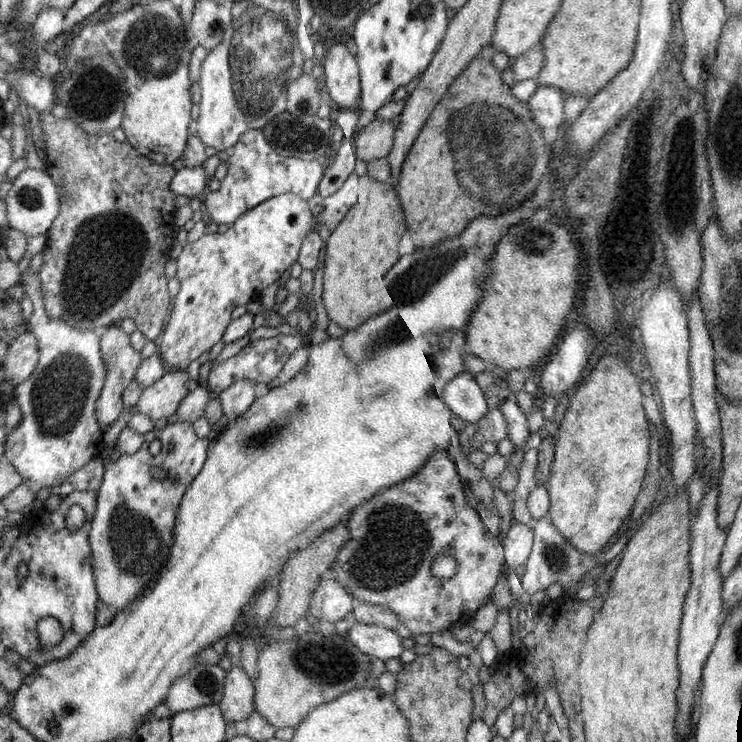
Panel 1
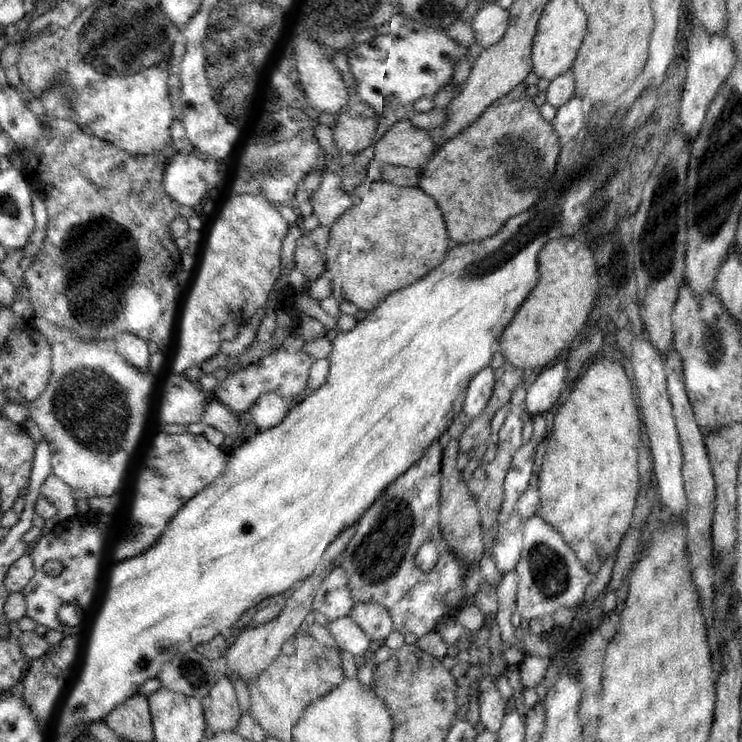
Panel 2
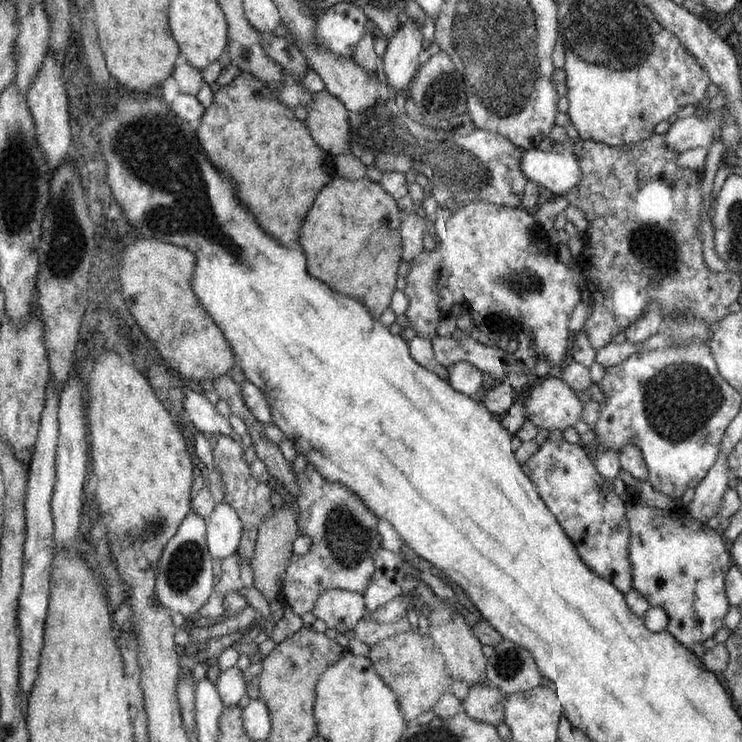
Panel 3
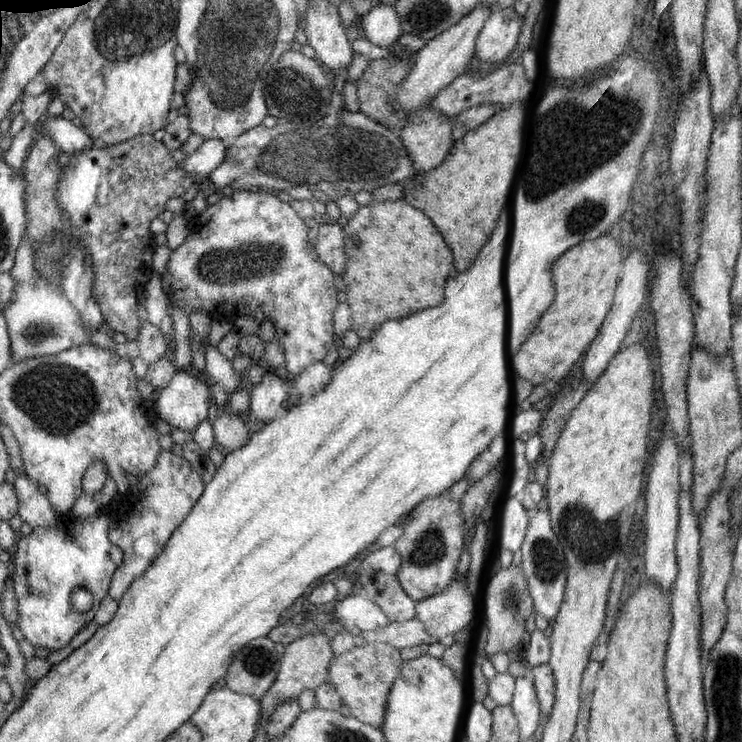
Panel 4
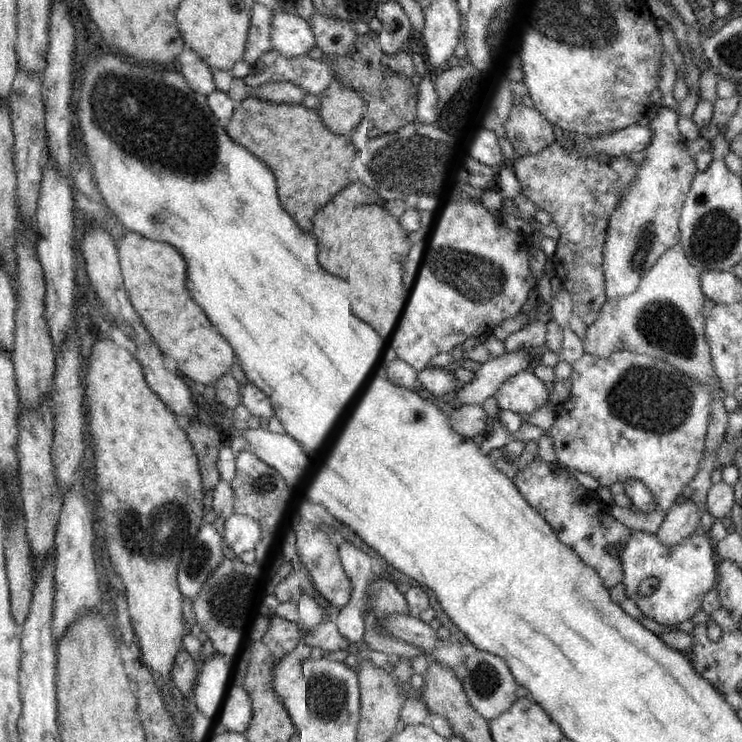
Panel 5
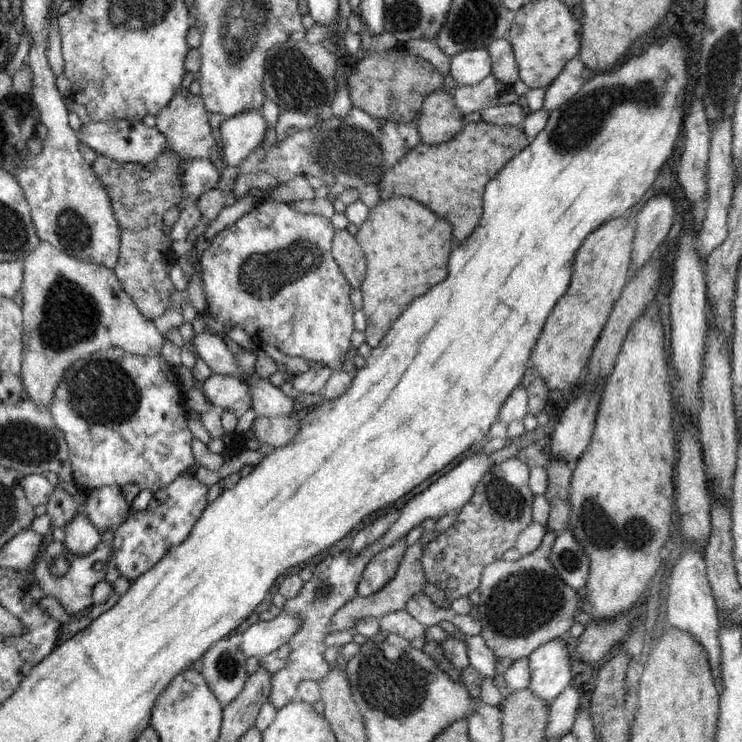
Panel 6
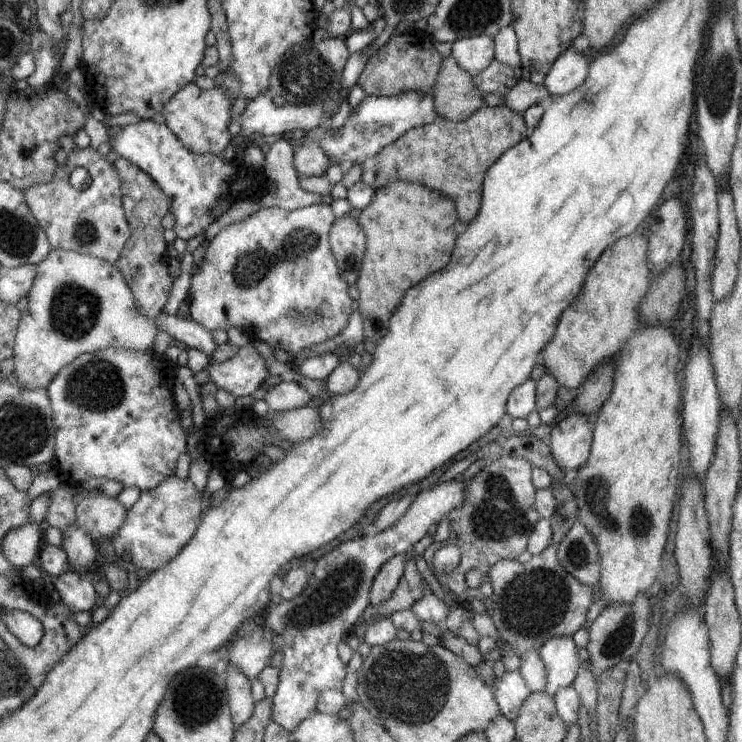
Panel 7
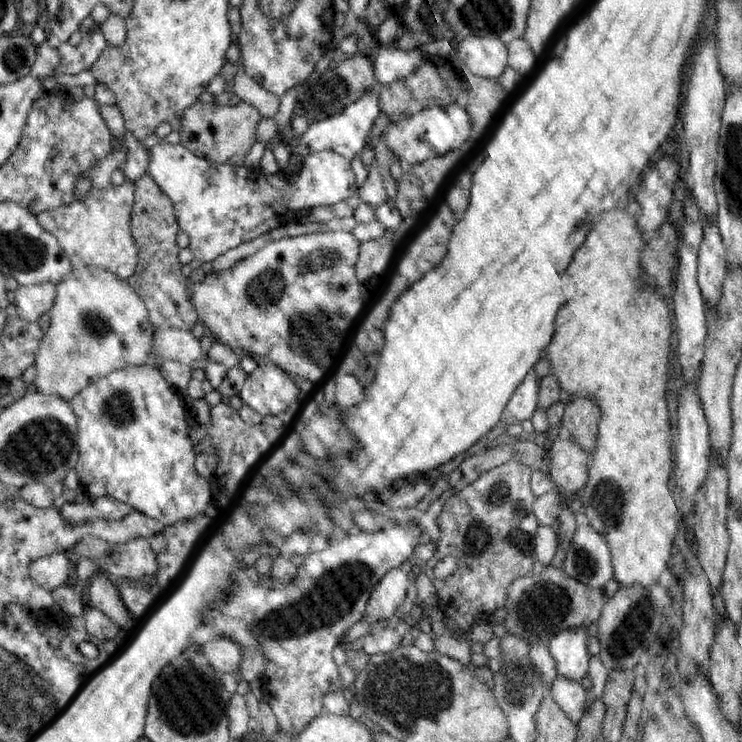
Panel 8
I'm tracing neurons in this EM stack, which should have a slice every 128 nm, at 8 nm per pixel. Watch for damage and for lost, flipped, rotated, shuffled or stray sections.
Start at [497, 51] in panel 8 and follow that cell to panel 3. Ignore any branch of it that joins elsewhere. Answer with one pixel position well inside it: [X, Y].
[259, 11]

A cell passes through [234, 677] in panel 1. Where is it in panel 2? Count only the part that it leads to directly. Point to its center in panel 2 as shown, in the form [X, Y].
[222, 712]

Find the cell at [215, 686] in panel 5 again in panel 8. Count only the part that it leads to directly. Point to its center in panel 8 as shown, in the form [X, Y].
[569, 648]

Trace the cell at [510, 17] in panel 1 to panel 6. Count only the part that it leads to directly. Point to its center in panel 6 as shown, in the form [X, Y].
[545, 38]

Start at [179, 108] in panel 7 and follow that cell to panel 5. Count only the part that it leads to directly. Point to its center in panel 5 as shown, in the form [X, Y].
[528, 131]

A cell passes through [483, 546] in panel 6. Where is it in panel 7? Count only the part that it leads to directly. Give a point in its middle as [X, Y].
[496, 522]

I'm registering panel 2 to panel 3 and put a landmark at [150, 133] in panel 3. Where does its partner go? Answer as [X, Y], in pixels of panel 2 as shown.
[597, 137]

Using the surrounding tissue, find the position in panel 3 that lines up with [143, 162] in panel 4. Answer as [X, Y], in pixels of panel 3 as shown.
[591, 167]

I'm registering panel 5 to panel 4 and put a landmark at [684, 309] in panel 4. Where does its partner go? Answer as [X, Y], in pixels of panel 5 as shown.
[60, 311]

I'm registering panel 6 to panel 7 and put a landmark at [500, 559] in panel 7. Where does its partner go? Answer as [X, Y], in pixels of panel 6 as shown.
[495, 560]

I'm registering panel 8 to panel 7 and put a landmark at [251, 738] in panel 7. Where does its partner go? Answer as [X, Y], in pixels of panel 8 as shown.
[245, 741]

